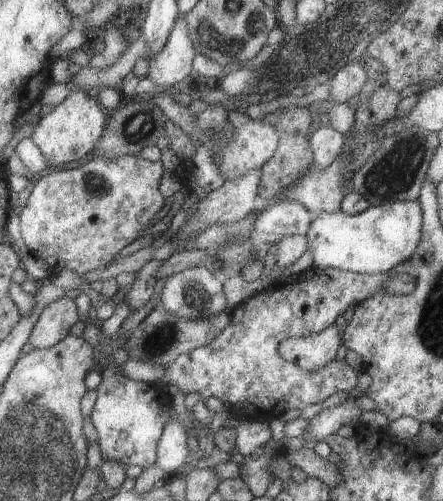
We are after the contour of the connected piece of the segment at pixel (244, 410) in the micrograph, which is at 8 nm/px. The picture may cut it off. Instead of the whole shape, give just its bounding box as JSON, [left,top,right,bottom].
[162,267,414,420]

